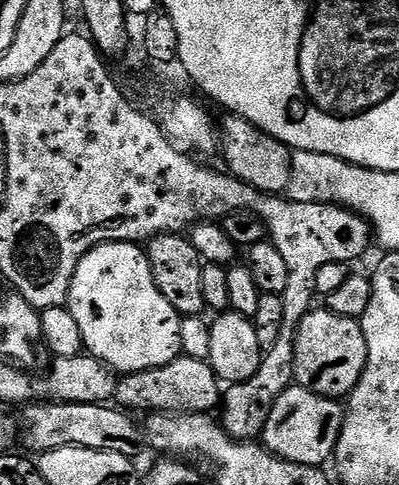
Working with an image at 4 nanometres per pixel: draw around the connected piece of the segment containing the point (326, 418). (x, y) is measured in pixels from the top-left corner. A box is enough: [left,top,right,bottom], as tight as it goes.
[262,383,345,466]

